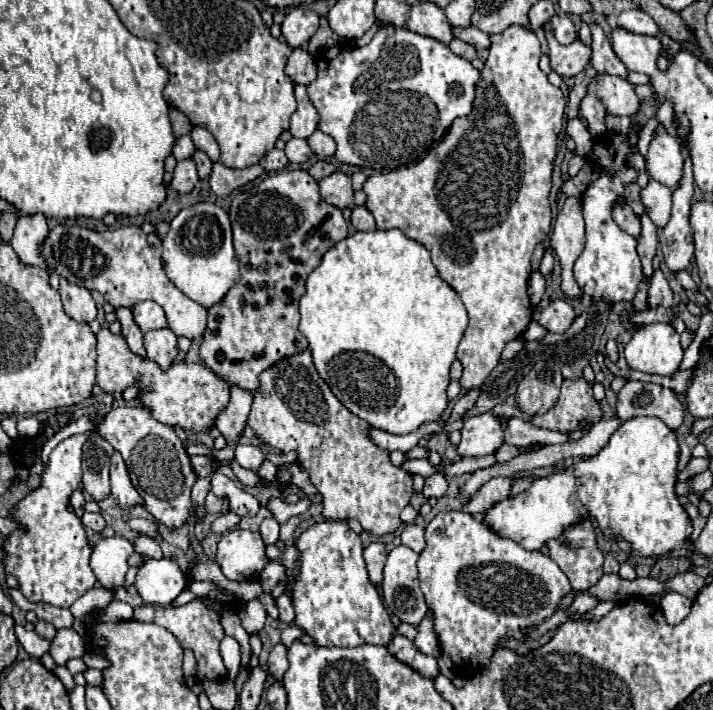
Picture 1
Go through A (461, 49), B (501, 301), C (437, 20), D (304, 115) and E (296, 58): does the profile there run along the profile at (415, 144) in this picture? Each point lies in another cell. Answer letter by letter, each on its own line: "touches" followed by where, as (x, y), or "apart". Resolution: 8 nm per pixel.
A: touches (458, 55)
B: touches (442, 136)
C: touches (427, 36)
D: touches (313, 106)
E: touches (316, 72)

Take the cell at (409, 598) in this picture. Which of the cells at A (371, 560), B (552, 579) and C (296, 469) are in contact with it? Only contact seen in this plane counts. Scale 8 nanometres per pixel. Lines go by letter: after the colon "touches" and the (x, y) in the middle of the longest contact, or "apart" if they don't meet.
A: touches (383, 569)
B: touches (419, 583)
C: apart

